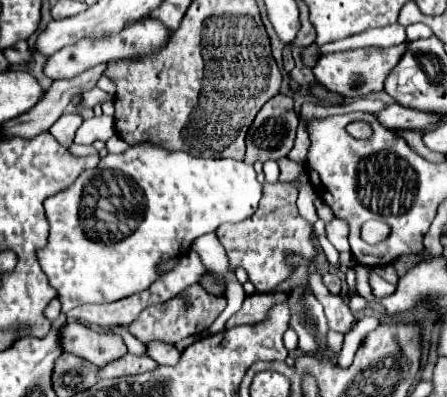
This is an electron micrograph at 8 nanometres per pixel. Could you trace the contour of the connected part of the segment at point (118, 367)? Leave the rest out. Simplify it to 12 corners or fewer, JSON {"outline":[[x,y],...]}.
{"outline":[[126,353],[100,367],[98,377],[136,375],[158,367],[148,355]]}

